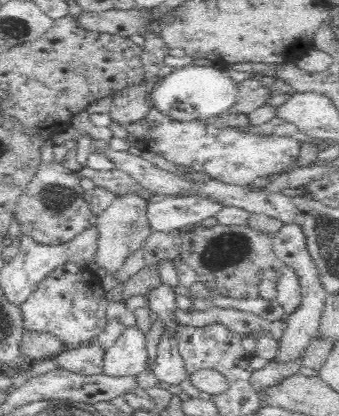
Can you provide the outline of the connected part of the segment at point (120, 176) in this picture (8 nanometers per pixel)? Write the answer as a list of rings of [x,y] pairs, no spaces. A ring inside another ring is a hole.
[[[78,167],[80,178],[89,178],[95,186],[105,188],[115,197],[137,194],[144,200],[150,200],[158,193],[138,183],[132,175],[114,167],[112,170],[96,170],[90,167]]]

